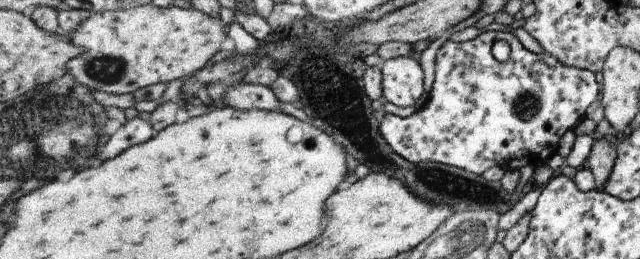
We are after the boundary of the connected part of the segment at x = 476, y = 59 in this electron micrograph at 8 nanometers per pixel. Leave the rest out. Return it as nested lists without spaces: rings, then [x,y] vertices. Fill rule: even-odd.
[[[486,29],[482,32],[476,33],[472,40],[454,41],[448,39],[437,53],[436,78],[432,84],[432,89],[430,90],[431,96],[427,104],[422,109],[417,110],[410,117],[403,118],[388,113],[381,123],[381,134],[385,137],[385,140],[392,145],[392,148],[400,154],[400,156],[403,156],[406,160],[417,165],[426,164],[427,162],[436,162],[449,165],[450,167],[464,169],[477,175],[482,175],[482,172],[486,172],[486,170],[492,168],[492,166],[500,166],[500,168],[503,168],[506,171],[520,170],[522,166],[532,166],[534,169],[536,166],[540,166],[540,164],[547,164],[549,161],[556,161],[556,152],[560,138],[562,138],[568,130],[576,128],[576,125],[585,118],[586,108],[588,108],[592,102],[597,100],[596,98],[598,98],[598,94],[600,94],[600,88],[598,87],[598,83],[596,83],[594,76],[595,73],[590,70],[560,64],[556,58],[546,54],[544,50],[542,50],[542,46],[538,44],[538,41],[535,38],[532,38],[530,34],[521,30],[516,31],[515,33],[509,33]],[[498,40],[504,40],[510,46],[511,52],[509,58],[504,62],[499,62],[492,55],[492,46]]]

